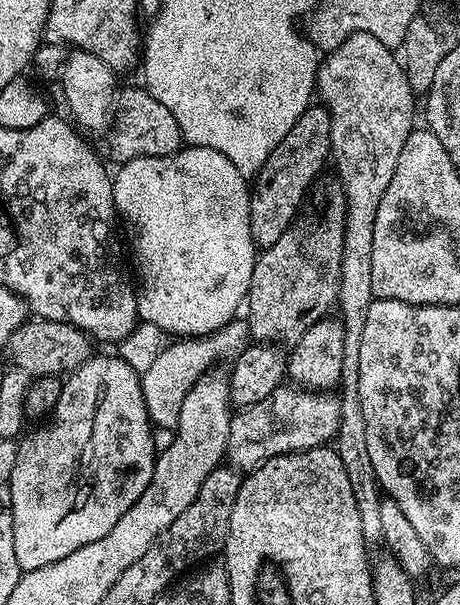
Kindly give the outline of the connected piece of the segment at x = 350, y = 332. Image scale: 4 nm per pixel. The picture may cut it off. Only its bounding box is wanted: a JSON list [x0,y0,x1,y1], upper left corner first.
[316,31,418,549]

